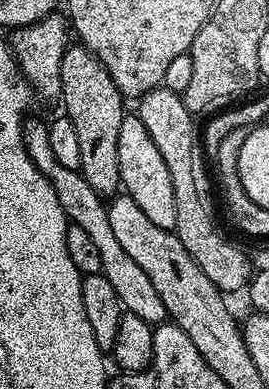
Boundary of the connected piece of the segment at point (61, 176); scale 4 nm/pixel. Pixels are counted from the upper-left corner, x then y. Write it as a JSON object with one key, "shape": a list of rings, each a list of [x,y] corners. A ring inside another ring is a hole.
{"shape":[[[26,120],[24,126],[23,143],[27,147],[27,155],[31,155],[31,163],[35,163],[35,167],[43,171],[51,187],[55,187],[55,196],[59,199],[59,207],[63,207],[65,216],[72,224],[83,227],[87,235],[91,235],[96,249],[99,250],[101,273],[114,287],[122,310],[139,315],[139,319],[143,319],[148,325],[156,327],[162,324],[169,316],[167,307],[163,307],[163,299],[159,299],[159,291],[155,291],[155,286],[152,285],[151,279],[147,279],[146,273],[139,268],[139,263],[135,263],[135,259],[131,259],[131,255],[127,255],[127,251],[123,251],[121,244],[115,240],[115,235],[111,232],[111,219],[107,219],[109,207],[103,200],[102,194],[97,193],[91,187],[91,183],[87,183],[87,179],[83,179],[80,171],[63,167],[63,163],[55,159],[49,127],[44,120],[42,122]]]}

